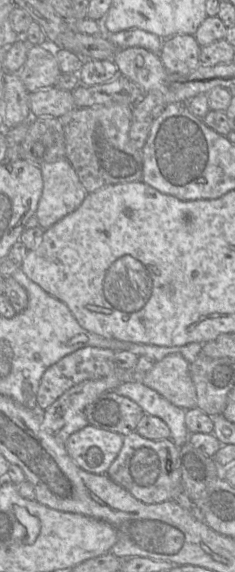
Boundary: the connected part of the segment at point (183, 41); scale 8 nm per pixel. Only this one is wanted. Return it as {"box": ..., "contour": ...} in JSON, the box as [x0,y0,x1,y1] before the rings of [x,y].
{"box":[159,34,200,75],"contour":[[[177,34],[165,39],[159,57],[168,71],[186,75],[200,65],[200,48],[194,35]]]}

